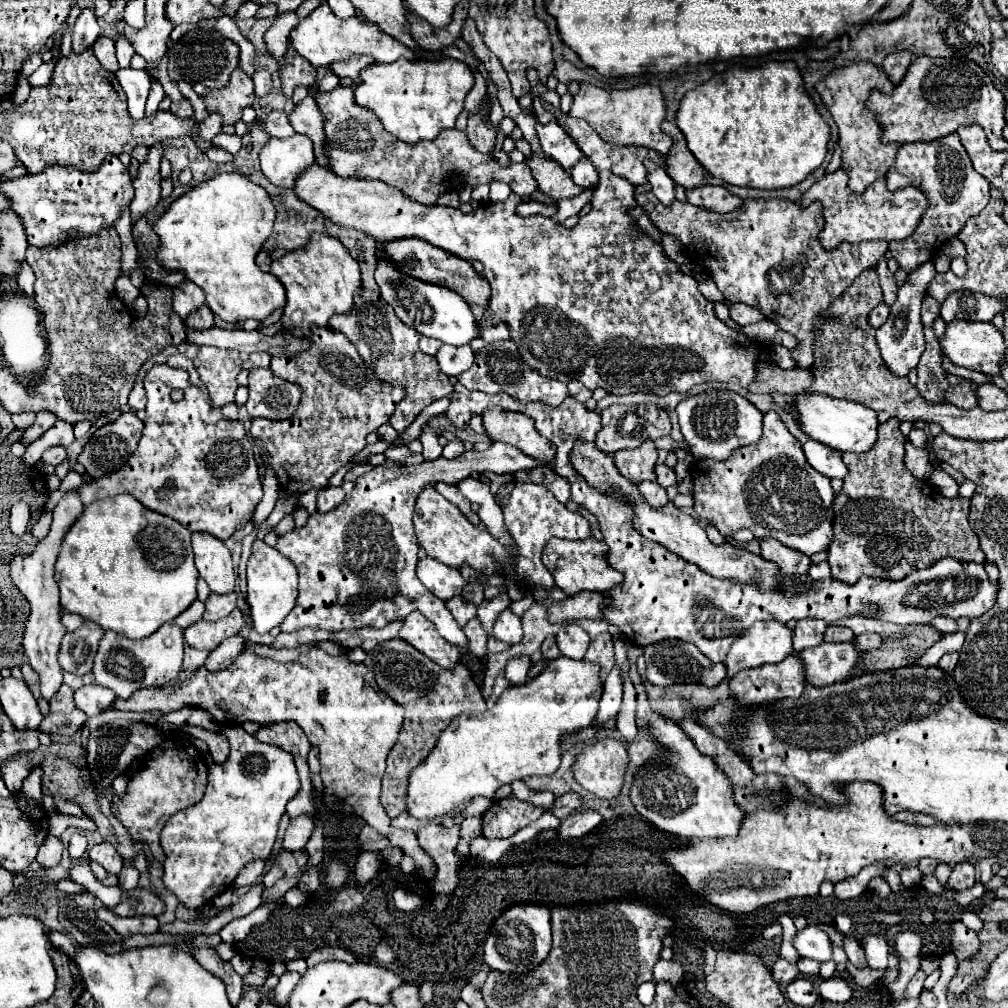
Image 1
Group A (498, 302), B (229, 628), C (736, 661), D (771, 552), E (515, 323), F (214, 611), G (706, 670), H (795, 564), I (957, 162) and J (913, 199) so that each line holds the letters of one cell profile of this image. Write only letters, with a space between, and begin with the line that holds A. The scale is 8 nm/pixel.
A E
B
C
D H
F
G
I
J

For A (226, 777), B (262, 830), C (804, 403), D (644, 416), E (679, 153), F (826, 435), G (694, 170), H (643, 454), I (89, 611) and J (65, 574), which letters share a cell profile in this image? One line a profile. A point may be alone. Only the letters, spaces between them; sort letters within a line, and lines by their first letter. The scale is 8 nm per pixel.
A B
C F
D
E G
H
I J

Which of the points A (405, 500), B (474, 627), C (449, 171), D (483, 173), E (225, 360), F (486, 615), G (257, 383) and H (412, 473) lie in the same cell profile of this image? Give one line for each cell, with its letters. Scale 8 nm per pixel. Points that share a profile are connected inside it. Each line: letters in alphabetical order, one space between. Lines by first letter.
A H
B
C D
E
F
G

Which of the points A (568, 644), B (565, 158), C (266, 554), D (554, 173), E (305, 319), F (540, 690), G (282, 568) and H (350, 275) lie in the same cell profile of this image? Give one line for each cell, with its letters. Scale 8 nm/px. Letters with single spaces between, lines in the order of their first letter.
A
B
C G
D
E H
F

